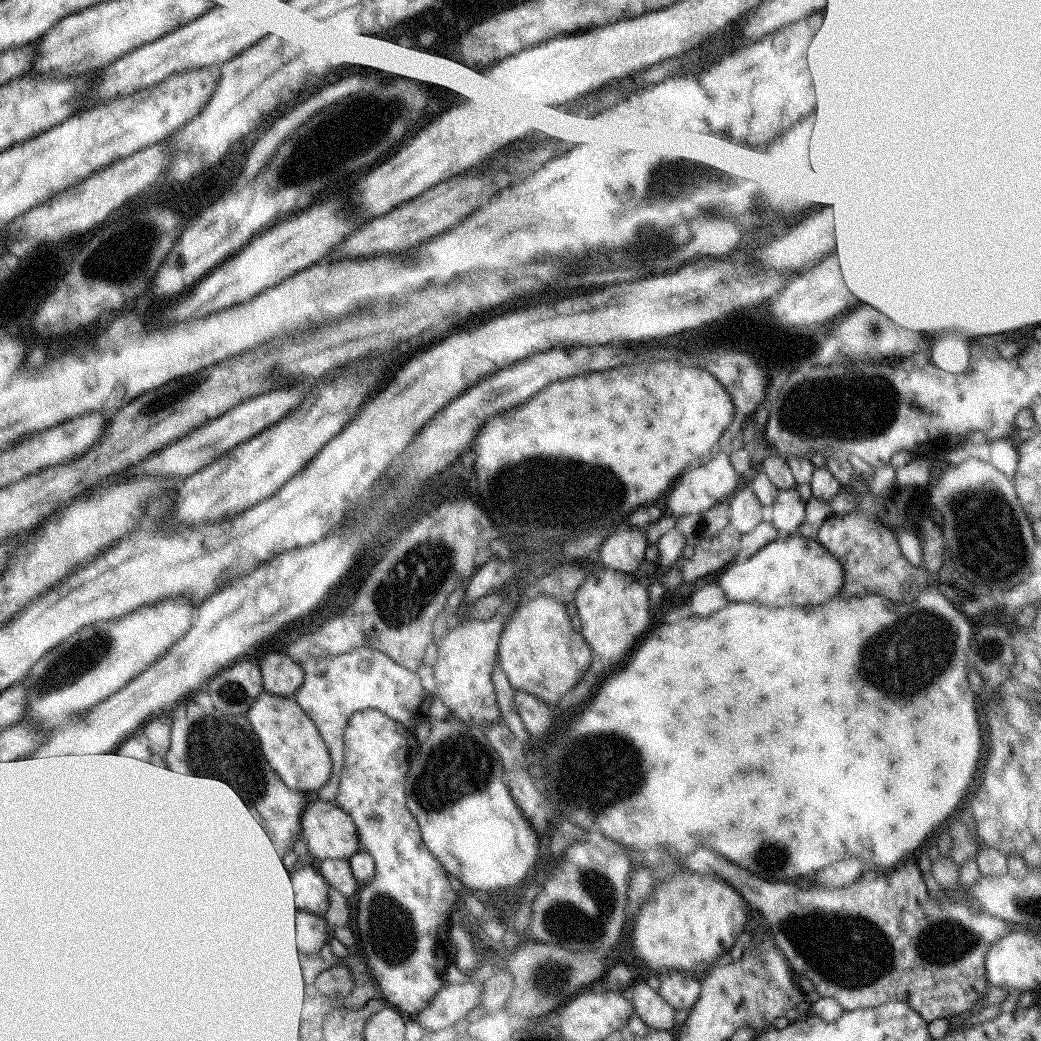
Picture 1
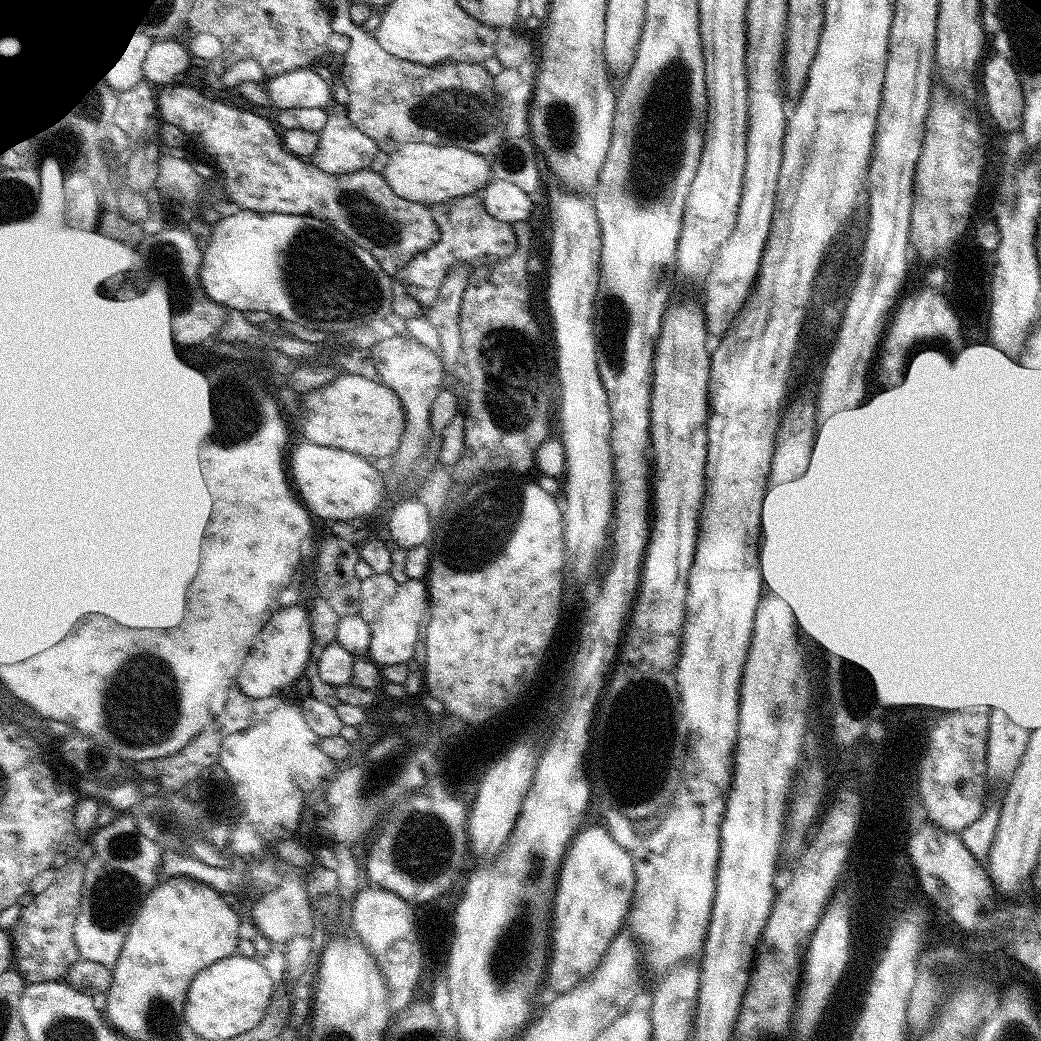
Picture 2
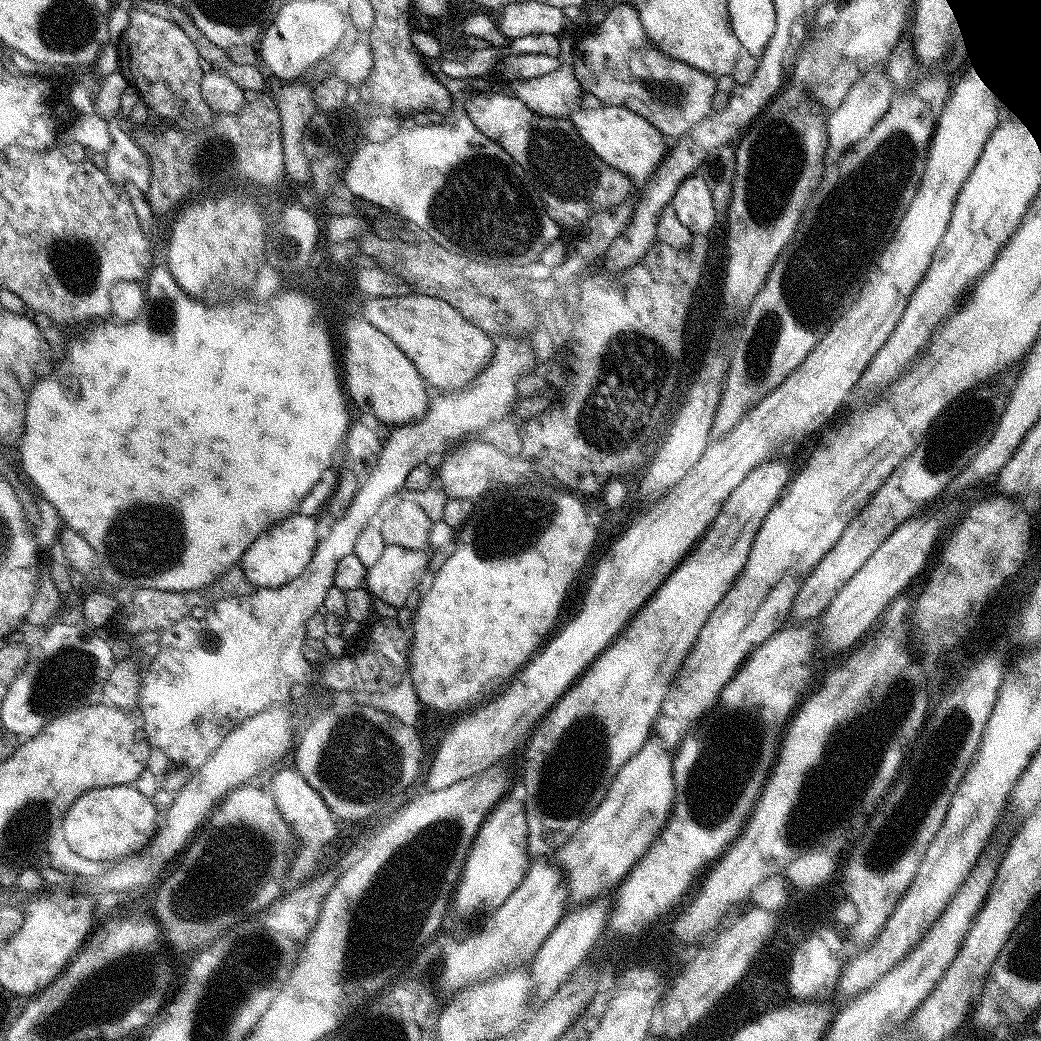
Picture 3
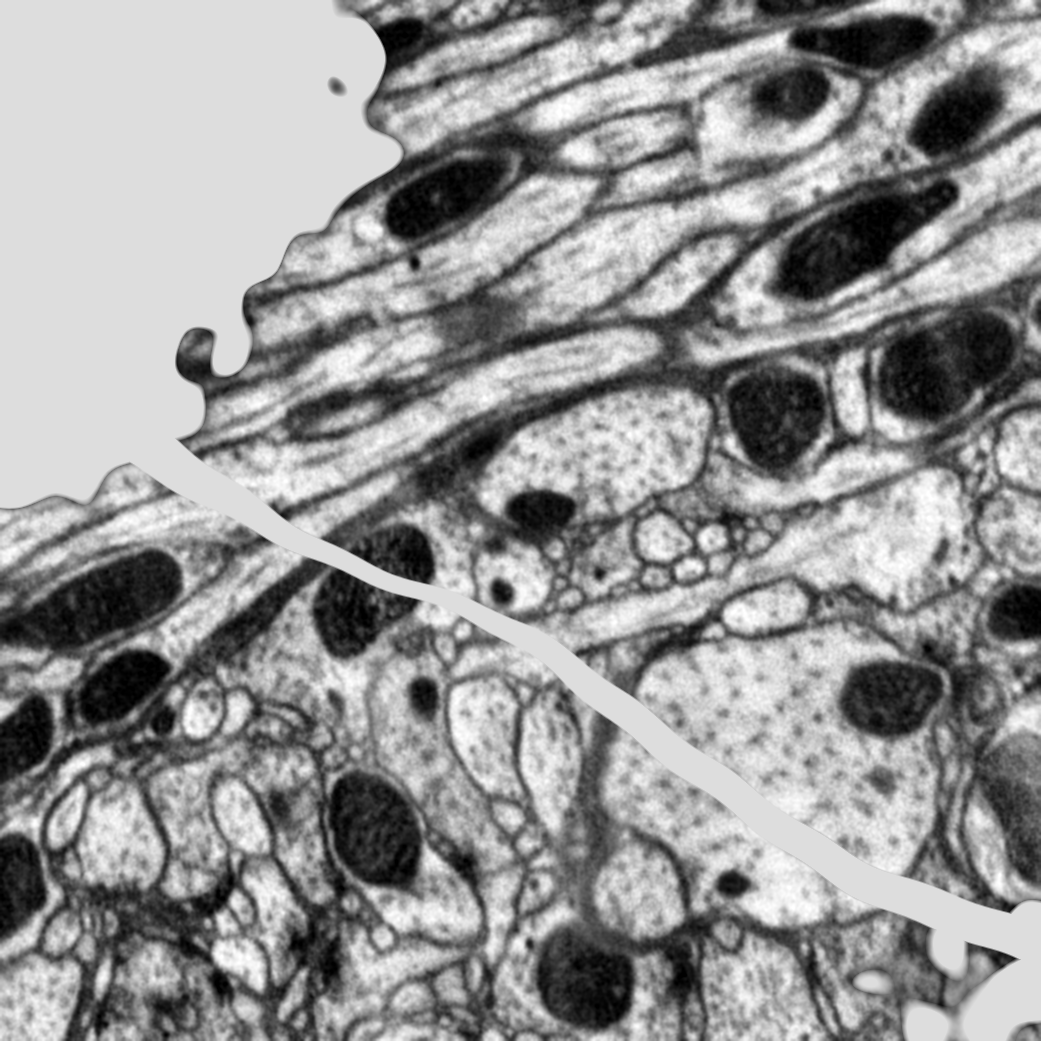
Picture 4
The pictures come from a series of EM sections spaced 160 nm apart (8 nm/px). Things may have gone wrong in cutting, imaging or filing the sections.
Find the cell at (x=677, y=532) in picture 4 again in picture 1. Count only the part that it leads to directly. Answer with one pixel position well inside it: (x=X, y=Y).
(x=700, y=490)

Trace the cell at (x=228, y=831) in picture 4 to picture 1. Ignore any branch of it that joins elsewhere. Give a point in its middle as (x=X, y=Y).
(x=294, y=744)

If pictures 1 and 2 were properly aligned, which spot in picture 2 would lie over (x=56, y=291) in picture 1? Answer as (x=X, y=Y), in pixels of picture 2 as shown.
(x=935, y=274)

